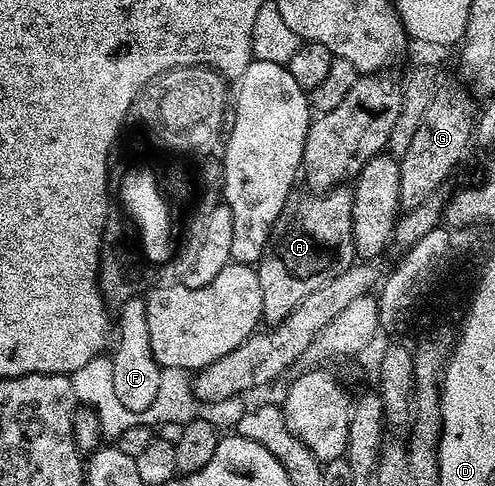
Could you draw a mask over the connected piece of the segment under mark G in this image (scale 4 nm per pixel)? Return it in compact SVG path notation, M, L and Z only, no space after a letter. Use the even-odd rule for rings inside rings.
M446 90L435 93L435 101L429 106L429 110L425 110L425 118L417 129L417 134L413 134L413 142L409 142L409 150L405 150L399 160L400 209L415 208L435 191L442 189L446 185L447 175L458 166L467 147L473 144L477 108L471 105L472 97L467 96L461 92Z

